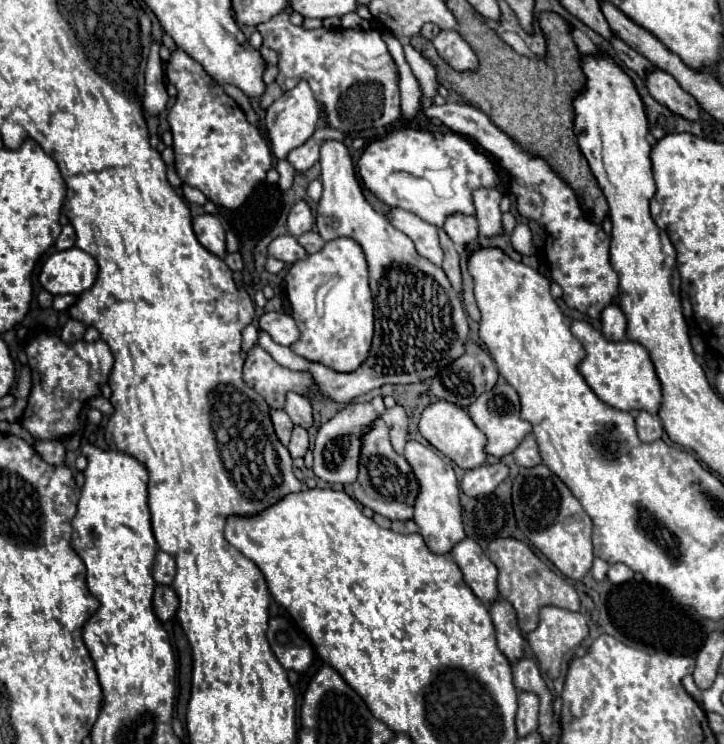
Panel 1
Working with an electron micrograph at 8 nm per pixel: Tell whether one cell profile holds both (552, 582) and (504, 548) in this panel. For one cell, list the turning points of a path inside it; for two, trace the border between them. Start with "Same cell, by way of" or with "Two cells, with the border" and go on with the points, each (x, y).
Same cell, by way of (530, 556)

